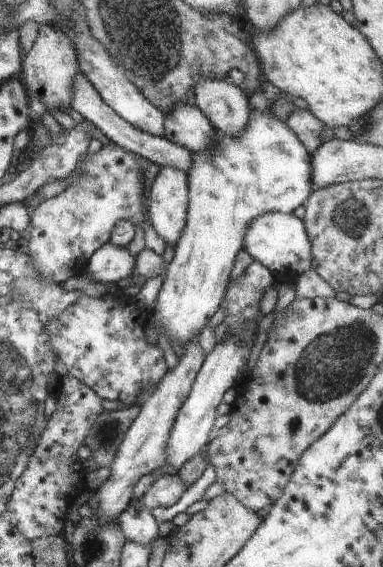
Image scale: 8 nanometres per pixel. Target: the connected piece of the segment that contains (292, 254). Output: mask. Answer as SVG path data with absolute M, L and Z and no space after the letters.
M263 213L254 219L250 223L249 230L246 231L244 249L254 261L262 263L270 271L279 274L283 281L295 282L297 277L313 266L313 247L305 229L304 220L294 213Z

